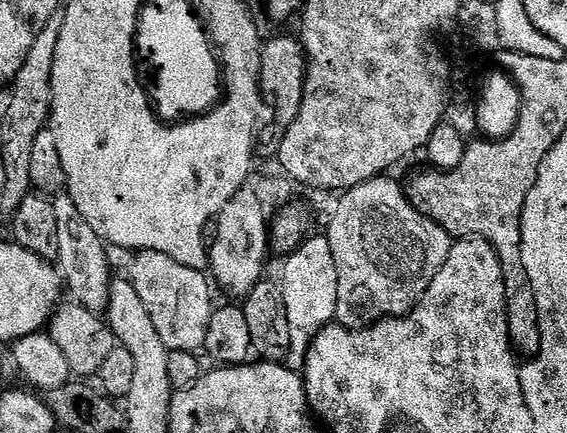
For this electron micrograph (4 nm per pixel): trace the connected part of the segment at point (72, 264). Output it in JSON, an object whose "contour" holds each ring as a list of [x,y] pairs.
{"contour":[[[62,193],[53,200],[60,229],[60,249],[56,260],[57,270],[64,280],[67,292],[74,294],[73,302],[80,307],[86,307],[95,313],[105,312],[110,306],[110,255],[107,244],[102,236],[88,225],[88,221],[76,209],[76,205],[70,200],[69,194]]]}

